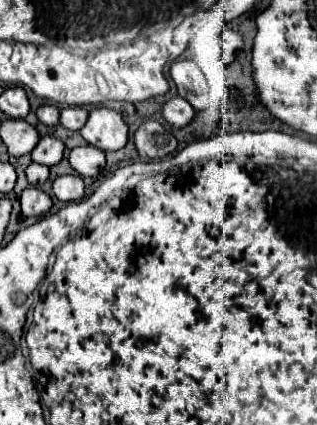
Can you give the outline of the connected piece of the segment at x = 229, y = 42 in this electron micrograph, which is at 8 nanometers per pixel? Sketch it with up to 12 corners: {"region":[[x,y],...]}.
{"region":[[226,28],[221,34],[222,57],[230,65],[243,48],[242,36]]}

